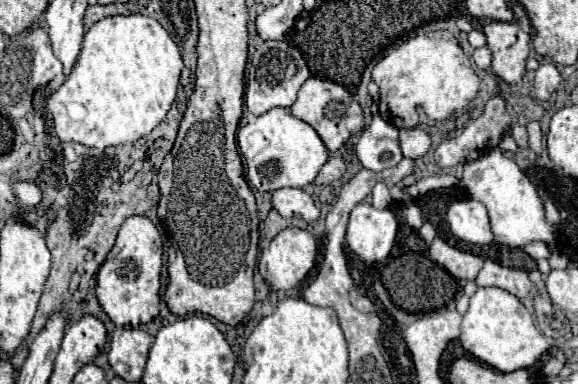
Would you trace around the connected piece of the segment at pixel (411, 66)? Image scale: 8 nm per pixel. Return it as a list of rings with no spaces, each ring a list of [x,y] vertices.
[[[448,30],[406,40],[376,64],[372,80],[380,86],[382,94],[402,94],[418,104],[430,120],[444,120],[452,112],[462,110],[478,92],[478,76],[458,40]]]

